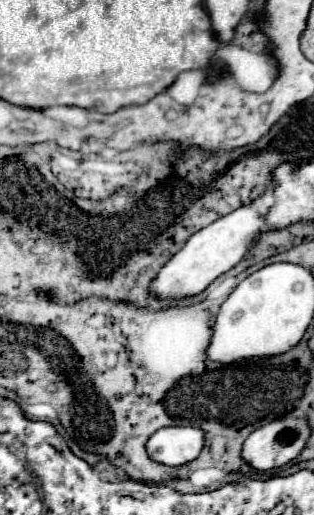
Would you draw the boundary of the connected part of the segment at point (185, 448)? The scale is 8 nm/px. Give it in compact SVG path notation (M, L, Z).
M170 426L156 430L148 442L148 456L164 466L184 466L192 462L202 450L202 430Z

